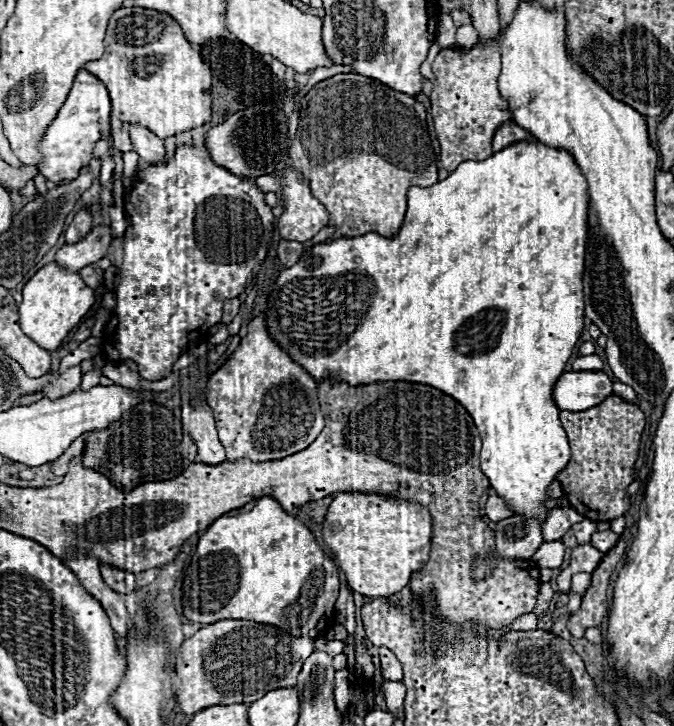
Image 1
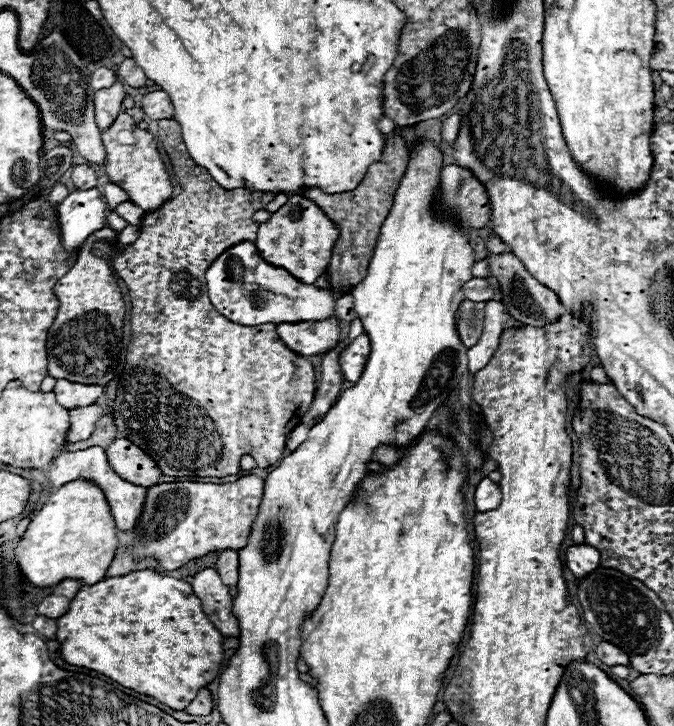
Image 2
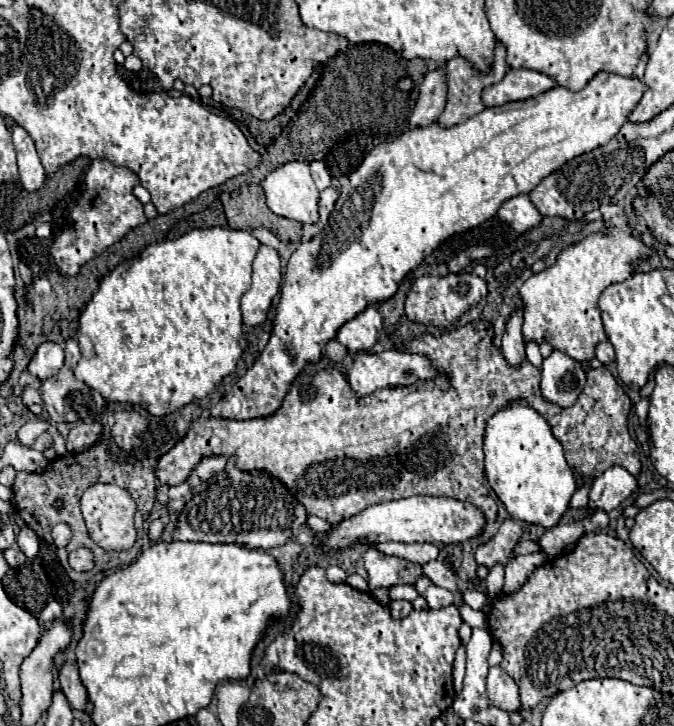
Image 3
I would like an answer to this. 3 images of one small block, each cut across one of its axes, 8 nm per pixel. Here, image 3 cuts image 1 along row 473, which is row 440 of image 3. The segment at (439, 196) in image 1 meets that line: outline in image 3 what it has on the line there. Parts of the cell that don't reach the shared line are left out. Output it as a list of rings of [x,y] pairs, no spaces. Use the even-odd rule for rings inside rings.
[[[512,400],[512,404],[500,408],[486,424],[484,454],[486,454],[486,478],[514,520],[540,524],[544,528],[552,528],[558,524],[576,490],[576,480],[572,476],[570,466],[566,464],[560,440],[556,440],[556,436],[552,434],[552,426],[542,414],[538,414],[526,400]]]

